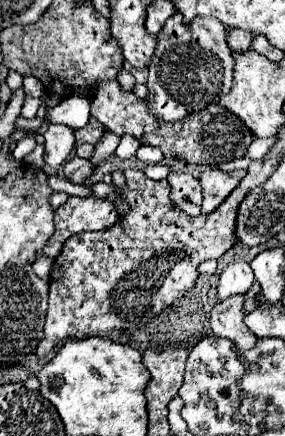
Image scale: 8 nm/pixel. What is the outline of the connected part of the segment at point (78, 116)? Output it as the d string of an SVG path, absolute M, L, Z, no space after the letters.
M72 94L68 98L64 98L58 106L48 108L48 120L50 122L58 122L58 124L66 124L72 126L74 130L84 128L88 118L90 118L90 98L88 96L78 96Z

